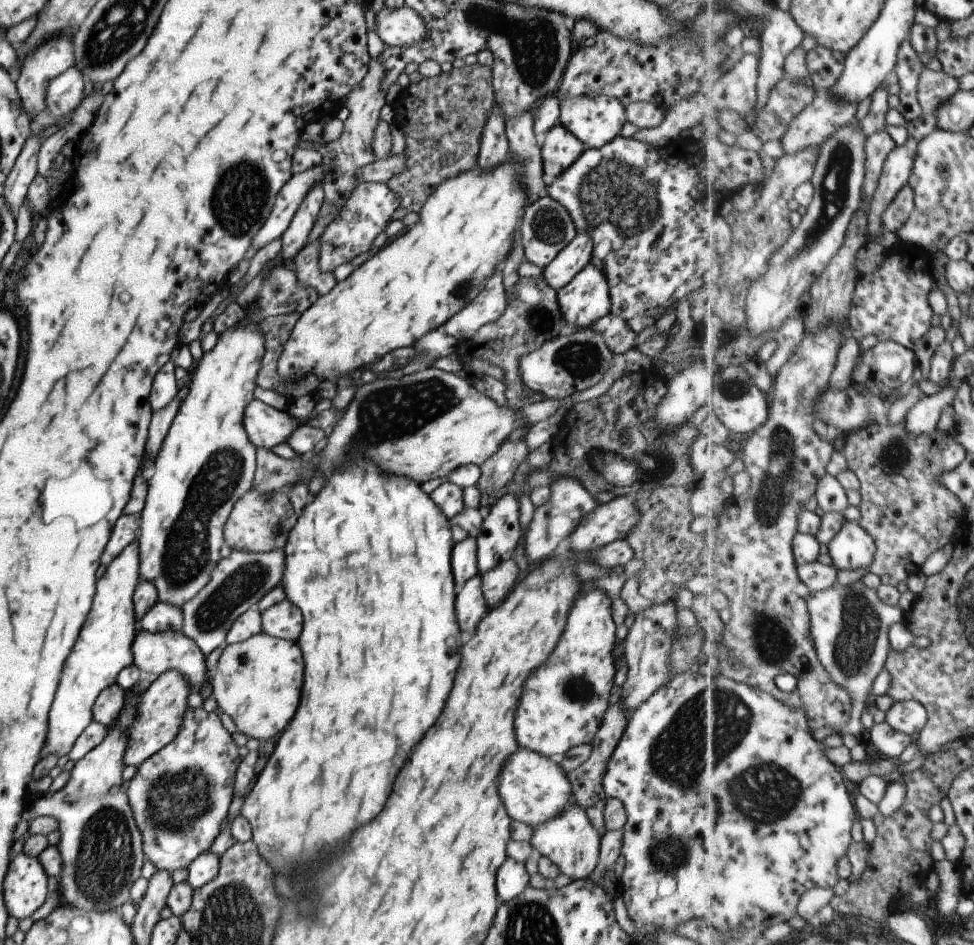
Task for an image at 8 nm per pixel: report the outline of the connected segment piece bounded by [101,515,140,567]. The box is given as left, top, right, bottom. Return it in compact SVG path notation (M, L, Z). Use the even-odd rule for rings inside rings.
M120 516L114 526L108 545L101 557L101 564L108 567L126 546L138 539L140 531L138 516Z

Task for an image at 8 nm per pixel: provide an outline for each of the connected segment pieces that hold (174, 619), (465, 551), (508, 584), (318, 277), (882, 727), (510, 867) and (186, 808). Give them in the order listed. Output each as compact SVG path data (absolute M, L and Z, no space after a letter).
M159 601L139 624L150 633L179 632L183 626L183 613L177 607Z
M467 537L452 548L452 572L456 586L465 586L474 576L479 575L477 568L477 538Z
M514 558L502 561L499 566L492 568L481 576L483 596L488 602L488 608L500 606L500 602L510 594L520 570Z
M319 240L308 243L293 259L293 274L297 284L314 288L318 294L330 293L337 281L332 273L324 273L319 268Z
M887 721L874 726L867 740L878 755L898 760L905 751L912 749L912 736L895 730Z
M508 857L498 870L498 896L502 901L518 897L529 886L529 877L524 863Z
M188 707L177 738L138 767L136 775L127 783L129 806L143 837L143 856L158 871L171 874L187 868L199 855L211 850L234 799L235 775L241 762L238 750L233 734L224 728L216 712Z

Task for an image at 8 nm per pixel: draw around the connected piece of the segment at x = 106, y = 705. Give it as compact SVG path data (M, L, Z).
M117 683L102 690L102 693L95 699L95 704L91 709L93 721L97 721L110 728L112 723L115 722L122 713L125 700L126 693Z

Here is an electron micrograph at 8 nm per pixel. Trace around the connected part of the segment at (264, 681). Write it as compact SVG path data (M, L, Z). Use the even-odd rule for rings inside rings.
M260 632L246 641L233 643L224 648L216 671L211 676L211 696L218 703L224 713L234 721L237 731L248 739L265 742L286 730L290 720L294 718L304 684L304 658L296 641L278 639Z

